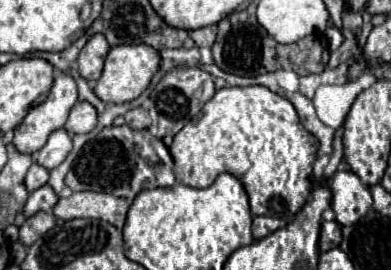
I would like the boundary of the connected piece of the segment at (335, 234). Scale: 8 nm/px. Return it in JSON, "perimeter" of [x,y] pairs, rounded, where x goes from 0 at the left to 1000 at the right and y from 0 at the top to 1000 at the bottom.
{"perimeter":[[[826,819],[821,878],[816,878],[821,937],[841,930],[847,915],[862,915],[867,900],[872,900],[872,833],[862,819]]]}

